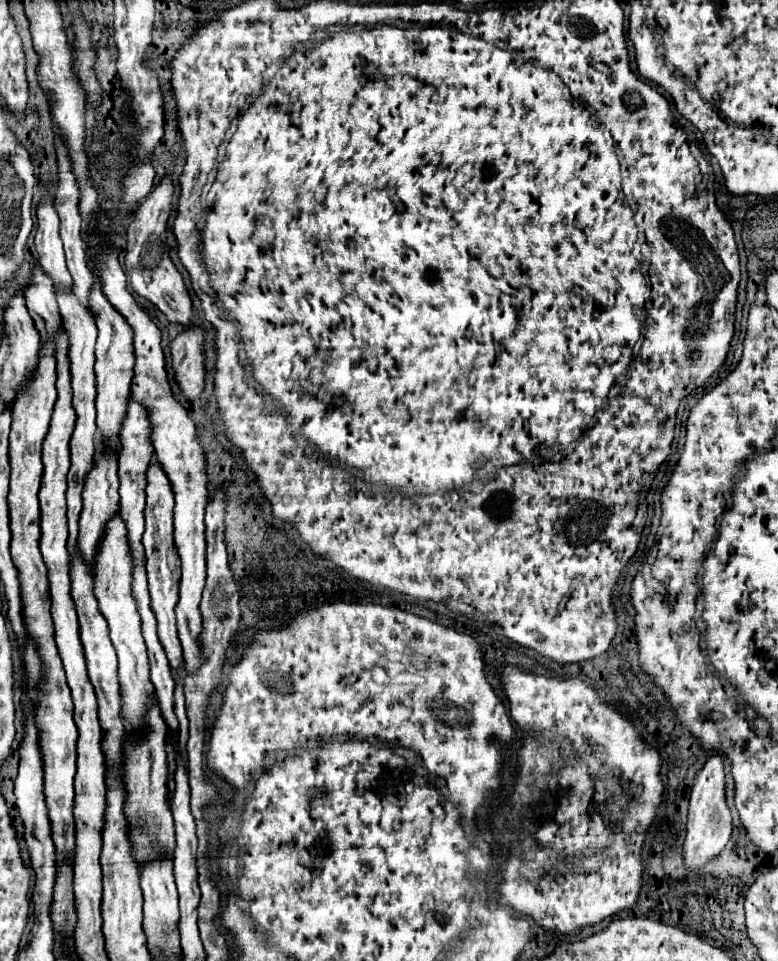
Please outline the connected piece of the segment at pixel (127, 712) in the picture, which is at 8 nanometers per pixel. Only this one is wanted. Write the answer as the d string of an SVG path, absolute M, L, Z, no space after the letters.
M120 515L114 517L106 527L106 535L102 539L100 553L94 561L94 573L96 573L94 595L98 599L100 613L108 621L110 639L112 639L112 645L118 653L122 715L134 729L142 729L142 715L148 709L148 695L154 691L154 685L150 683L146 645L144 645L142 633L140 633L140 615L136 611L136 601L134 601L132 591L130 591L130 583L132 583L130 555L128 555L128 543L126 543L126 527L124 527Z

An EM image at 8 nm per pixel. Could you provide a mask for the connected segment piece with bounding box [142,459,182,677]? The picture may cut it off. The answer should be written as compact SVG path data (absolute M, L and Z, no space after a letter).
M152 459L148 471L146 471L146 531L142 537L144 549L146 549L146 573L148 573L148 587L152 597L152 611L158 619L158 637L166 649L172 677L176 677L176 669L182 659L182 647L176 635L176 619L174 619L174 607L178 603L178 577L180 577L180 559L174 547L174 491L170 485L170 479L166 477L162 465Z

